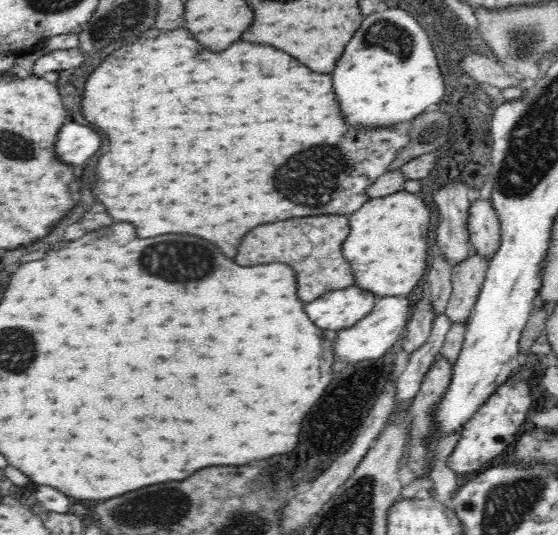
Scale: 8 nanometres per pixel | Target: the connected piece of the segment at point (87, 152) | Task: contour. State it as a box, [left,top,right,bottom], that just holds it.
[57,120,101,166]

